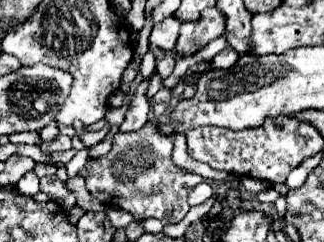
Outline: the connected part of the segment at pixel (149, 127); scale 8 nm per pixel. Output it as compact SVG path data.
M153 119L139 131L117 133L111 151L93 163L87 163L79 175L85 177L89 193L105 205L125 209L135 219L155 217L163 225L179 223L189 211L187 189L199 185L203 177L177 167L171 159L172 150L172 138L161 135L157 121Z

